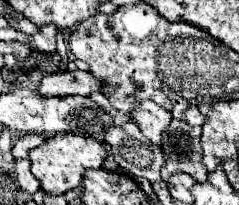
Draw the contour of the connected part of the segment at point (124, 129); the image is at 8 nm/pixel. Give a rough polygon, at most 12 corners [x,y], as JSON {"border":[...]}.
{"border":[[133,122],[109,126],[119,168],[161,180],[163,152]]}

